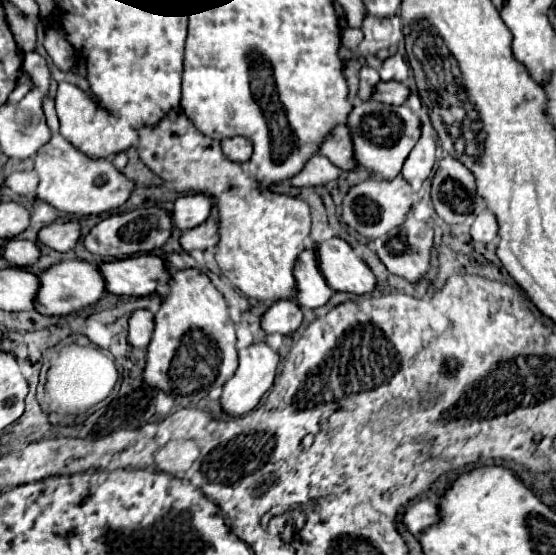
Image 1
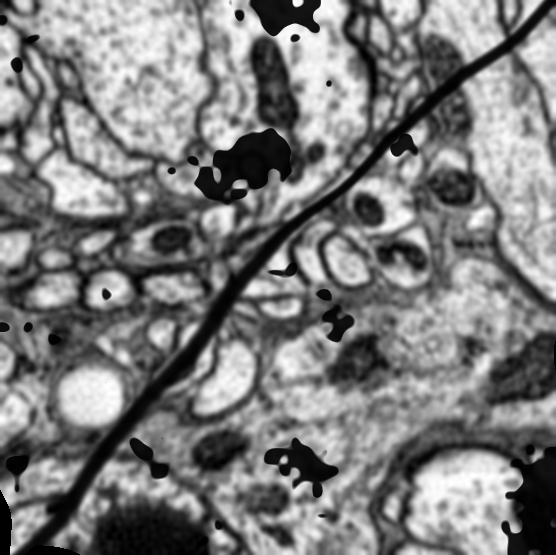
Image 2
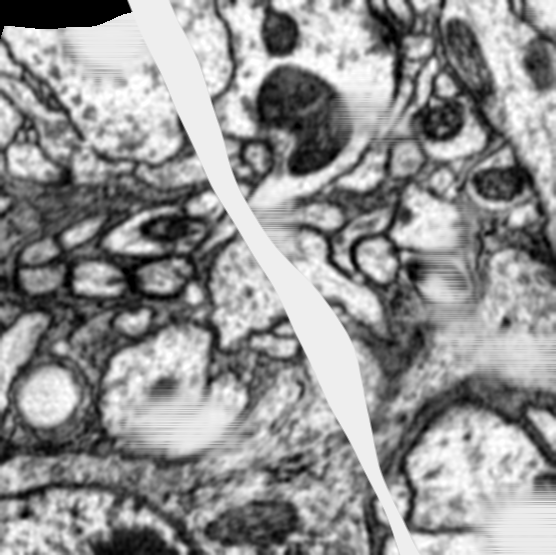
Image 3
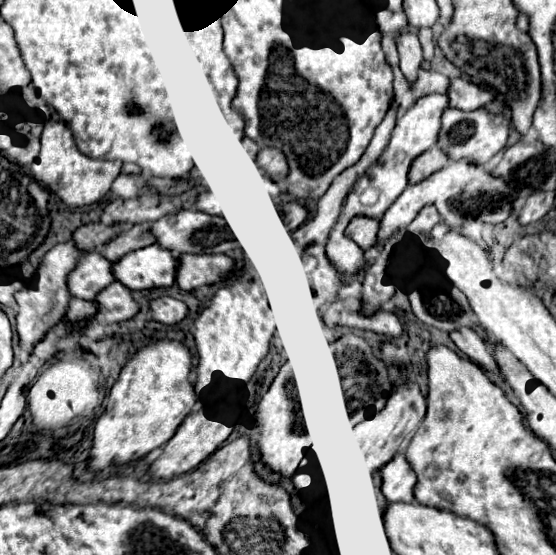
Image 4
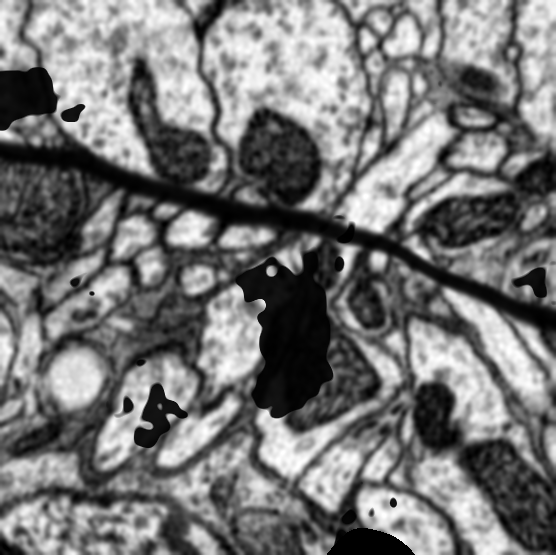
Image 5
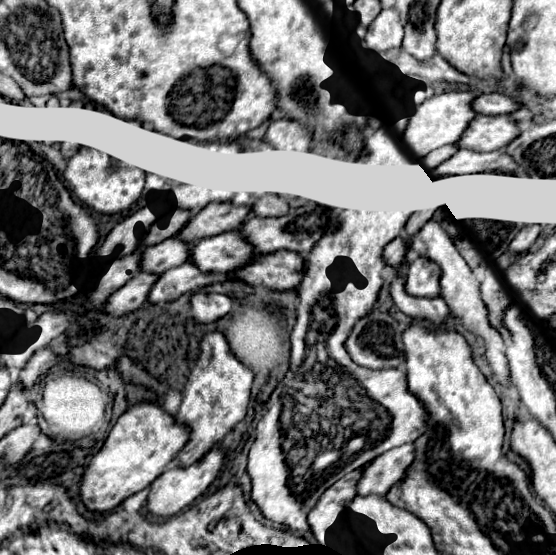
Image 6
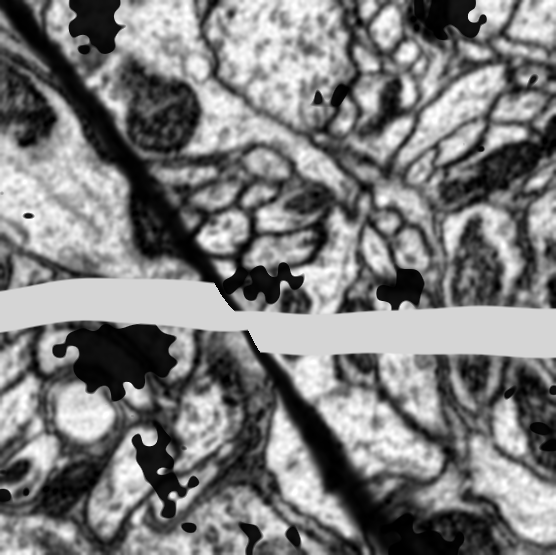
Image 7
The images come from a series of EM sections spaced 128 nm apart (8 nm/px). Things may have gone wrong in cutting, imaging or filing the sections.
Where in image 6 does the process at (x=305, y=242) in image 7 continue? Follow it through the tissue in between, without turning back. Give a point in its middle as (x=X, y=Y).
(x=281, y=272)

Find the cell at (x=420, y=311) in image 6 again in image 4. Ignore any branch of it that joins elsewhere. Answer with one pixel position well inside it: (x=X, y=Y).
(x=468, y=341)

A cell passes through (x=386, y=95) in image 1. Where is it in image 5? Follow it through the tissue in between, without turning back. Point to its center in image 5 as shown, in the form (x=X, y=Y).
(x=476, y=118)

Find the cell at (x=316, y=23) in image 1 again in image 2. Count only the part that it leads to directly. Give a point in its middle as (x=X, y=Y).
(x=290, y=85)

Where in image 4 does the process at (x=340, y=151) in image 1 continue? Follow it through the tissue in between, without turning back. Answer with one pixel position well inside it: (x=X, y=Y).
(x=425, y=165)

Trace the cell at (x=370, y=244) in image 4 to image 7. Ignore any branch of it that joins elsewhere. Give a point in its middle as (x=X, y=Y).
(x=389, y=223)

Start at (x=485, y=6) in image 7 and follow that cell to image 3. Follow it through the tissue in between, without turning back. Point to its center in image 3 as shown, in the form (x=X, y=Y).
(x=520, y=79)

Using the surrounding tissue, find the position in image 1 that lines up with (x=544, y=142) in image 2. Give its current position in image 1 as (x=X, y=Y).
(x=555, y=152)

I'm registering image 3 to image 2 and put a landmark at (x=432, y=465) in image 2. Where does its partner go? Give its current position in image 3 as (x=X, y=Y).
(x=456, y=464)

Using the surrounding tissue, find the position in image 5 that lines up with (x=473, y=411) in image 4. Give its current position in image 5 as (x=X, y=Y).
(x=457, y=396)

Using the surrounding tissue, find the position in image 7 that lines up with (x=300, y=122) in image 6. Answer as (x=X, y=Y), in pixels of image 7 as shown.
(x=265, y=151)

